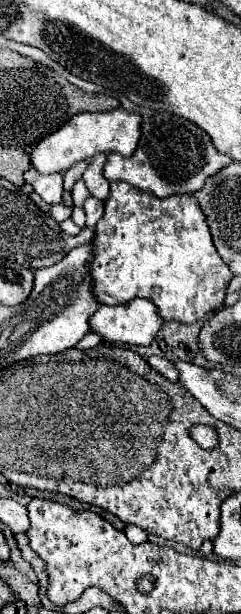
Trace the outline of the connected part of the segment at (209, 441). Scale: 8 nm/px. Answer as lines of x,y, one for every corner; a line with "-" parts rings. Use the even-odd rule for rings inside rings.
194,425
190,427
190,437
206,451
212,451
214,447
218,447
218,433
214,427
208,427
208,425

